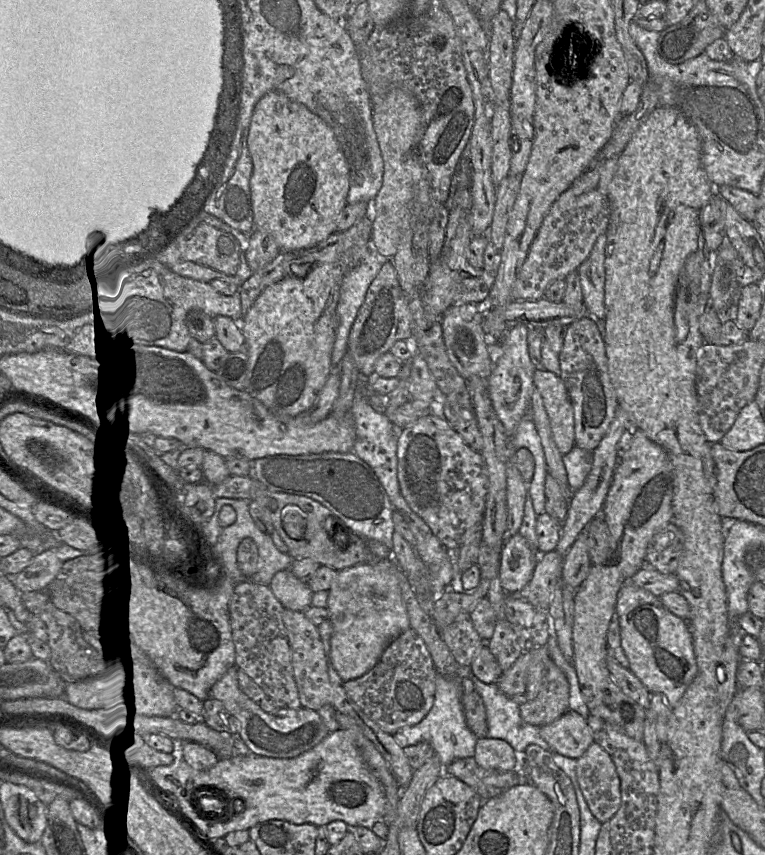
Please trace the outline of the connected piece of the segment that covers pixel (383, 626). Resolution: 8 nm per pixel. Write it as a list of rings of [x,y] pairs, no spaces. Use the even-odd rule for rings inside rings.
[[[393,559],[355,565],[337,571],[328,590],[327,610],[333,631],[330,638],[330,659],[345,682],[371,670],[385,648],[410,626],[397,578],[389,572]]]

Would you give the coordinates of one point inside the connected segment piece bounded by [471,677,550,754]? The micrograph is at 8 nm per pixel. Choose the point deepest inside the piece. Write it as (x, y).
(504, 721)

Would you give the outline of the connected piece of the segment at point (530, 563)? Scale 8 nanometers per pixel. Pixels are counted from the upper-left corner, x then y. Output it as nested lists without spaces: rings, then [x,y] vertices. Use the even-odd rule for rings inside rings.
[[[519,533],[504,542],[498,577],[506,595],[519,593],[525,588],[532,578],[539,555]]]

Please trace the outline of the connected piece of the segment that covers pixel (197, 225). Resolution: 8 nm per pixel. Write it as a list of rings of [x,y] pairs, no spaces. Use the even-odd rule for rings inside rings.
[[[202,212],[157,260],[180,276],[206,283],[221,280],[240,288],[253,274],[246,260],[248,247],[249,235],[231,228],[213,215]]]

